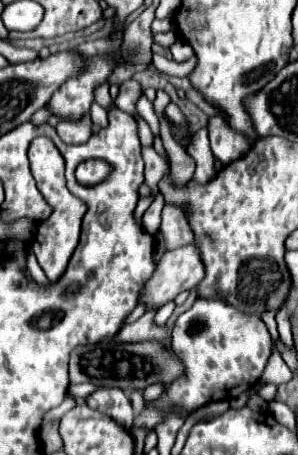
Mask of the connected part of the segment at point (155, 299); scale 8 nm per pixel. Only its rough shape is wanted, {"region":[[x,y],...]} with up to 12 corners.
{"region":[[196,243],[172,249],[140,301],[158,309],[206,275]]}

